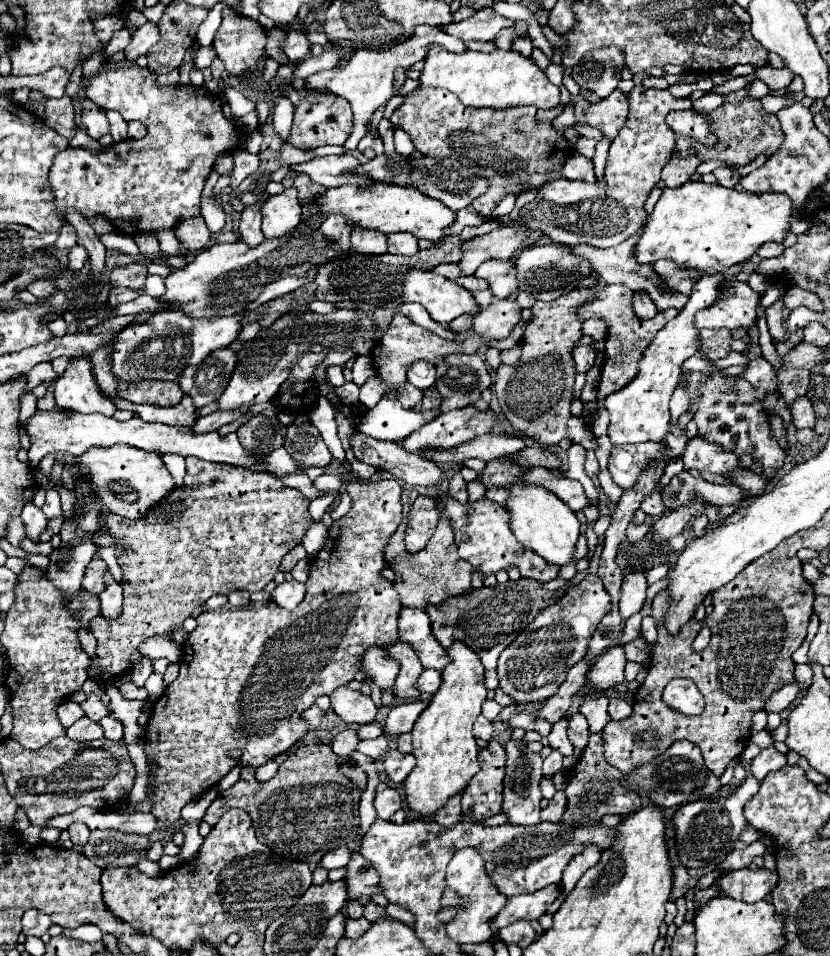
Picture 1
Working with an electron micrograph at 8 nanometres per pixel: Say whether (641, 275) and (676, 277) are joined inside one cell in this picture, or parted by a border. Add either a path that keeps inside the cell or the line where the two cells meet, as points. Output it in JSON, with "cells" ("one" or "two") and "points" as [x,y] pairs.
{"cells":"two","points":[[652,265],[656,270],[656,275],[659,275],[660,279],[664,280],[666,289],[689,295]]}

